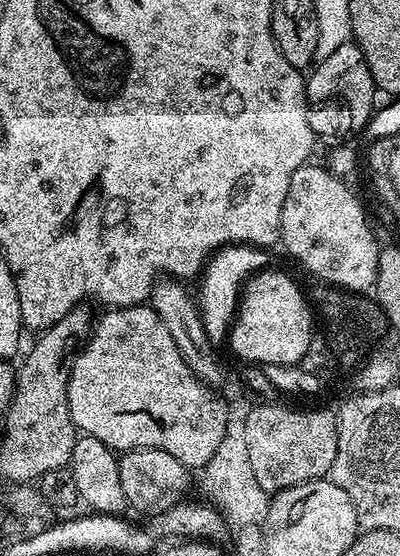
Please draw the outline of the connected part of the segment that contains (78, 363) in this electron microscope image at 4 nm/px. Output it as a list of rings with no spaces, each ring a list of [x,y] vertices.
[[[128,304],[127,309],[111,309],[103,318],[94,322],[91,336],[87,338],[82,349],[75,354],[70,362],[71,374],[67,384],[67,398],[69,399],[69,415],[73,419],[76,430],[80,434],[97,439],[101,443],[111,446],[116,451],[130,451],[132,449],[156,449],[157,451],[169,451],[173,459],[177,459],[188,470],[199,471],[209,463],[213,453],[221,444],[222,437],[226,434],[227,407],[228,402],[215,394],[214,388],[208,387],[195,377],[193,371],[186,365],[182,358],[181,351],[177,349],[177,344],[169,335],[168,328],[165,327],[161,319],[157,316],[150,304],[141,305]]]

